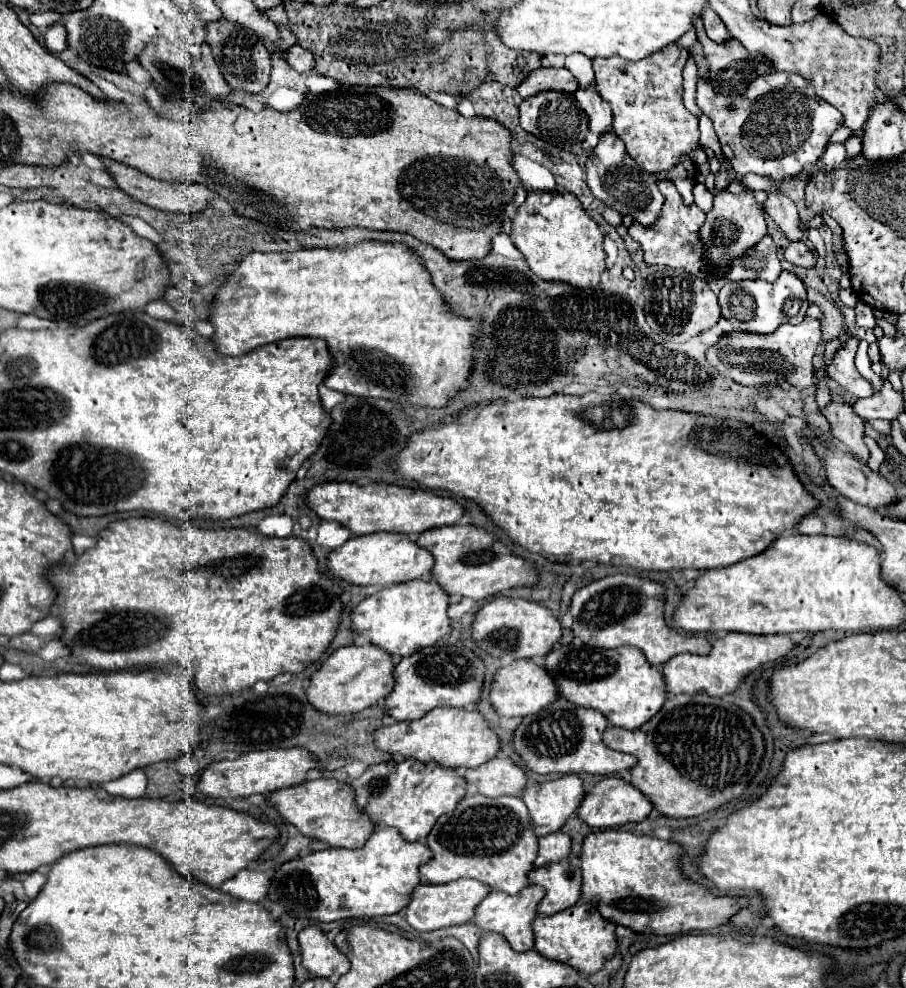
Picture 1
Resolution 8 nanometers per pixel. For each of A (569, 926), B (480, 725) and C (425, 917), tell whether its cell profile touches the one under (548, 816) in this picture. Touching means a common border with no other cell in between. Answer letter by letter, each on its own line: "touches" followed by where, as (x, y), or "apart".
A: apart
B: apart
C: apart

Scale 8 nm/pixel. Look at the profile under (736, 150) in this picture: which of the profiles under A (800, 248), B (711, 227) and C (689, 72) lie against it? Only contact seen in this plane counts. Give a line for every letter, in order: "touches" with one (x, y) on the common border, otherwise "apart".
A: apart
B: apart
C: touches (695, 97)

